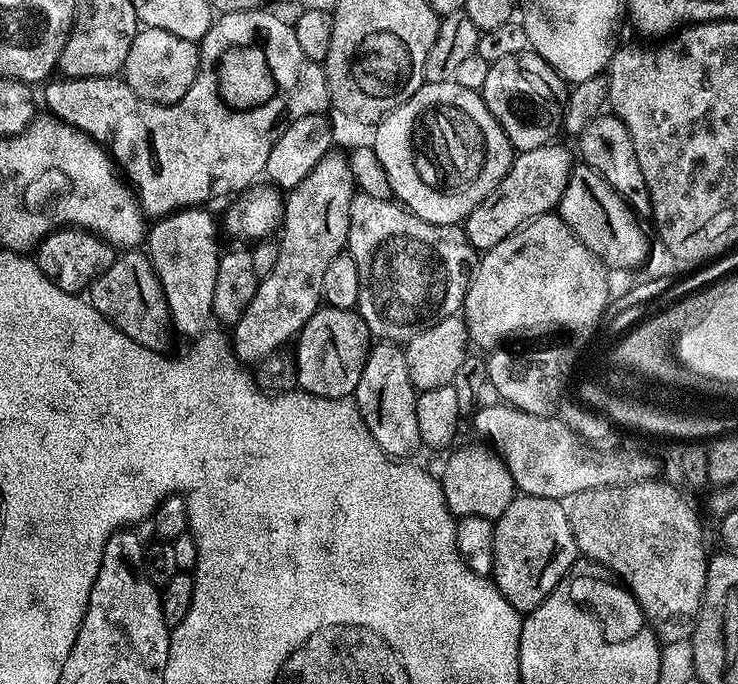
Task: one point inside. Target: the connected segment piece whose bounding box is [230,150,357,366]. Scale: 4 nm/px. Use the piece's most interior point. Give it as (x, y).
(314, 231)

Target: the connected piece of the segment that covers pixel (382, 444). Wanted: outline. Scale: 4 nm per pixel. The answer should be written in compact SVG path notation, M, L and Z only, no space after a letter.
M376 342L371 345L366 366L362 366L362 378L358 378L358 386L354 393L354 403L370 434L374 434L374 442L385 454L394 460L408 462L413 459L416 451L421 451L420 435L418 434L418 414L416 413L417 389L408 381L404 371L404 349L396 342Z

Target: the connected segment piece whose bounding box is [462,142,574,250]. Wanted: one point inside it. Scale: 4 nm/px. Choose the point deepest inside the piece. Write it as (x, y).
(533, 187)

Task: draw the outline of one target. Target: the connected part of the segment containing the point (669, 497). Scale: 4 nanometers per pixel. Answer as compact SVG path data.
M637 479L619 486L591 488L574 494L566 504L570 530L581 557L589 556L596 564L609 568L611 575L623 584L640 603L647 627L664 644L688 640L698 627L708 577L709 557L704 556L704 532L700 520L675 483Z

